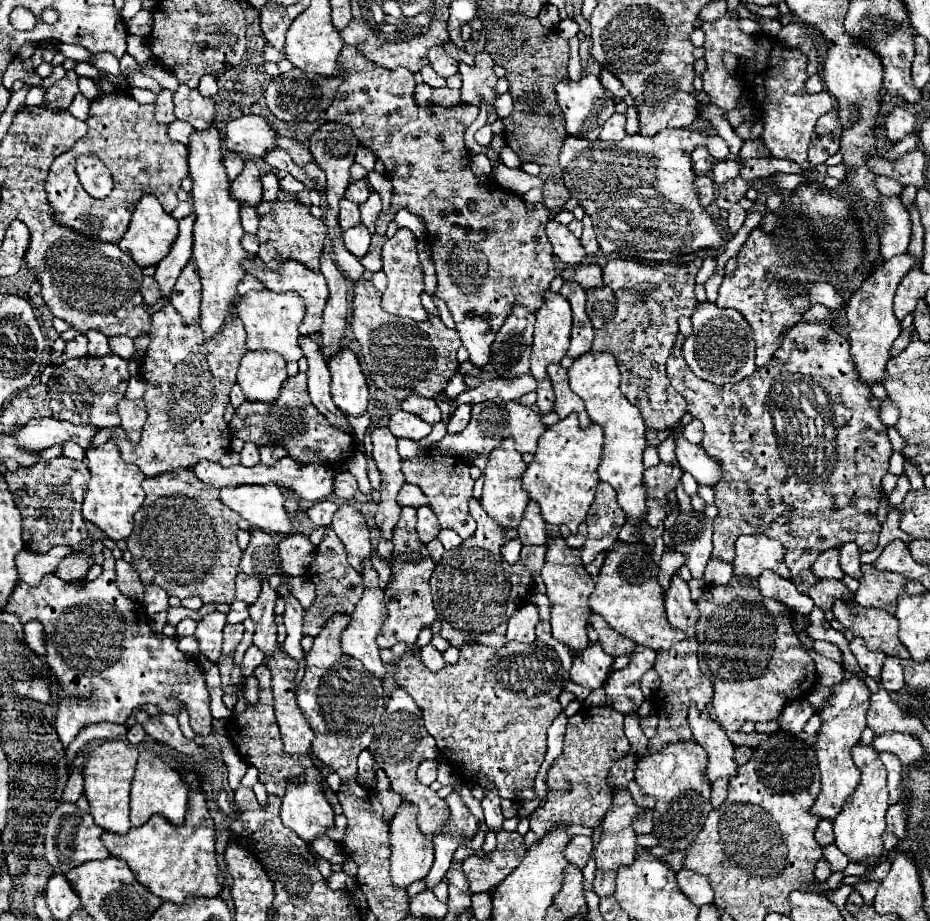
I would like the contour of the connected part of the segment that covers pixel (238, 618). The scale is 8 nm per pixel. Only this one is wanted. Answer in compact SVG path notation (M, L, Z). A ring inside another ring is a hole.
M236 600L236 602L230 606L230 612L228 612L228 624L244 622L246 618L248 618L248 604Z

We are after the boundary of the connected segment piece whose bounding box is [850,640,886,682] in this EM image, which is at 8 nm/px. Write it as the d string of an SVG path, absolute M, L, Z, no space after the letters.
M852 640L850 642L850 650L852 650L856 662L860 664L860 668L870 678L874 678L876 682L880 682L880 672L882 672L882 664L884 664L886 656L880 654L880 652L868 652L868 648L864 648L862 640Z

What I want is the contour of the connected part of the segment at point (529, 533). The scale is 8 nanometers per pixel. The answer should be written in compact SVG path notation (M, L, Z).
M530 500L526 510L524 510L524 516L522 516L520 526L518 526L518 538L520 538L520 542L524 546L546 544L546 538L548 538L546 522L542 520L540 508L538 508L538 504L534 500Z

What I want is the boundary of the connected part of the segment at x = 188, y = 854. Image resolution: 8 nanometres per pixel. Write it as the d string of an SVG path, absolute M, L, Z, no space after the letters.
M184 766L180 770L180 778L188 784L190 790L190 804L182 826L174 826L164 816L152 816L144 826L130 828L126 836L112 832L102 834L108 852L116 858L124 858L140 884L150 888L150 892L160 896L162 900L178 904L184 902L188 894L212 898L218 896L224 888L224 874L220 872L216 862L214 822L206 808L200 776Z

